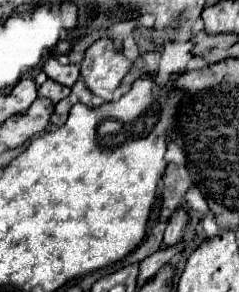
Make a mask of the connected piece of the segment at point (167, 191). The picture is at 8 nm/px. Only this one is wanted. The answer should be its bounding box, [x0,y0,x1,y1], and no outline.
[160,164,194,222]

